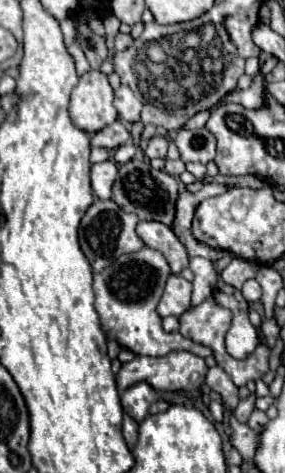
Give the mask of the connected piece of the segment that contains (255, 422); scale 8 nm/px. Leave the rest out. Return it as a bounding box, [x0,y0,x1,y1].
[249,409,269,433]

